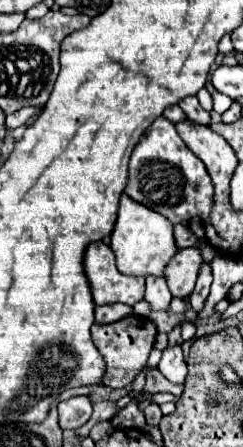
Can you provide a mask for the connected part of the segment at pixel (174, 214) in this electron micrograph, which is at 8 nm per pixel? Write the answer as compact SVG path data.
M163 116L149 126L147 134L133 150L125 194L135 202L163 214L171 224L185 226L205 222L213 206L213 184L205 164L183 144L175 126Z

